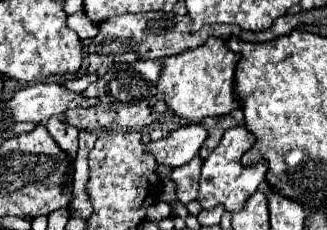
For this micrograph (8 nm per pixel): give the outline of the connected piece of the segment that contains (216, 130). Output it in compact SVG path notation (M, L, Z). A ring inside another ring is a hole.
M228 115L228 117L214 117L214 119L208 119L208 121L202 121L202 125L208 129L208 141L204 141L202 149L200 149L200 159L206 159L210 155L210 151L220 143L220 137L224 135L226 129L234 127L238 121L234 119L234 115Z

